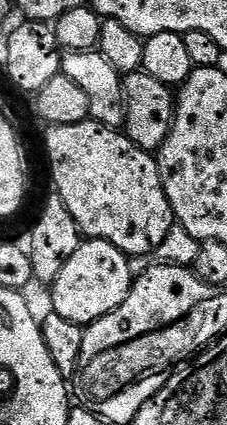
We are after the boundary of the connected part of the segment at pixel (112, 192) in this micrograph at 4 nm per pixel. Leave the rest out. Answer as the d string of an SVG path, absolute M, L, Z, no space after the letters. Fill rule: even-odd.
M86 120L79 124L67 124L66 126L49 126L45 134L45 150L49 153L49 170L53 173L53 182L57 185L55 190L56 197L63 200L63 204L67 204L67 212L71 212L71 216L75 216L75 224L79 227L82 235L86 239L98 238L104 242L115 244L115 248L119 248L126 256L134 256L133 254L141 254L148 256L152 250L159 248L159 244L163 244L163 240L167 236L167 232L172 230L175 225L173 217L173 209L165 195L165 189L161 183L161 168L158 159L154 157L148 150L140 150L133 141L126 138L120 129L112 126L105 126L101 122Z

